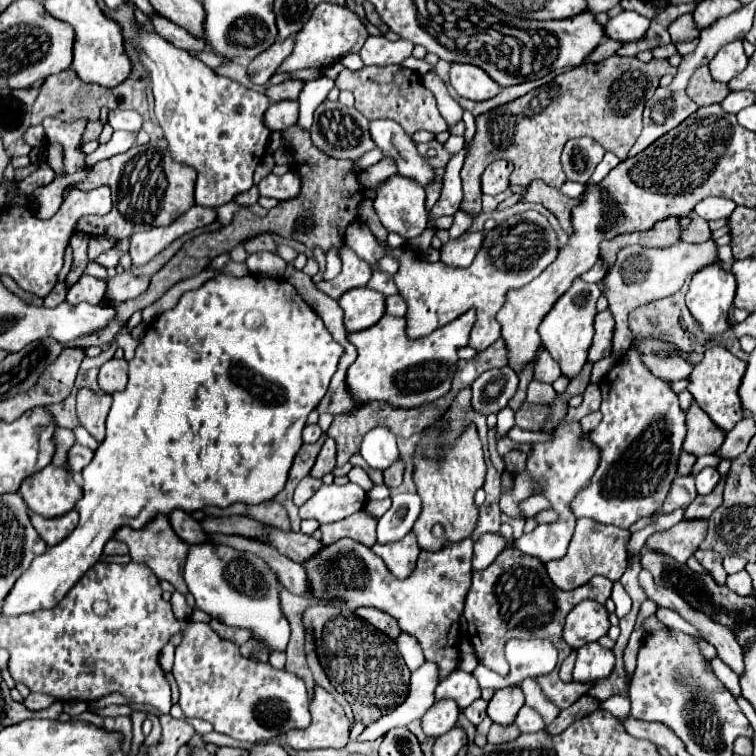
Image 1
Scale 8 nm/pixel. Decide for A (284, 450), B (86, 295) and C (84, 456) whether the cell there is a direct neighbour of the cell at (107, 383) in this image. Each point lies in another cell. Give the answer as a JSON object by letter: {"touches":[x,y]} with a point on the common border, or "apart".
{"A":{"touches":[127,380]},"B":"apart","C":"apart"}

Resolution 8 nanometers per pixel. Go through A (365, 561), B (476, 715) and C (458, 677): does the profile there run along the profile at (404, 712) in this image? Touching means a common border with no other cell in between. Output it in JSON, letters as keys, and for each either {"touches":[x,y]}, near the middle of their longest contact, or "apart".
{"A":{"touches":[436,668]},"B":"apart","C":{"touches":[434,691]}}

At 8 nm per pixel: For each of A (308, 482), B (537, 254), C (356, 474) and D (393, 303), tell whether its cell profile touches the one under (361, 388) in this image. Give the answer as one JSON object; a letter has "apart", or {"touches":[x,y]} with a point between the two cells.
{"A":"apart","B":{"touches":[443,325]},"C":"apart","D":{"touches":[394,315]}}

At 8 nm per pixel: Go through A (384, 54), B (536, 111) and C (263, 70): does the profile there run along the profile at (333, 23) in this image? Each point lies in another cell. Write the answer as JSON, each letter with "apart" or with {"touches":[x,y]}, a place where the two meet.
{"A":{"touches":[363,43]},"B":"apart","C":{"touches":[289,55]}}

